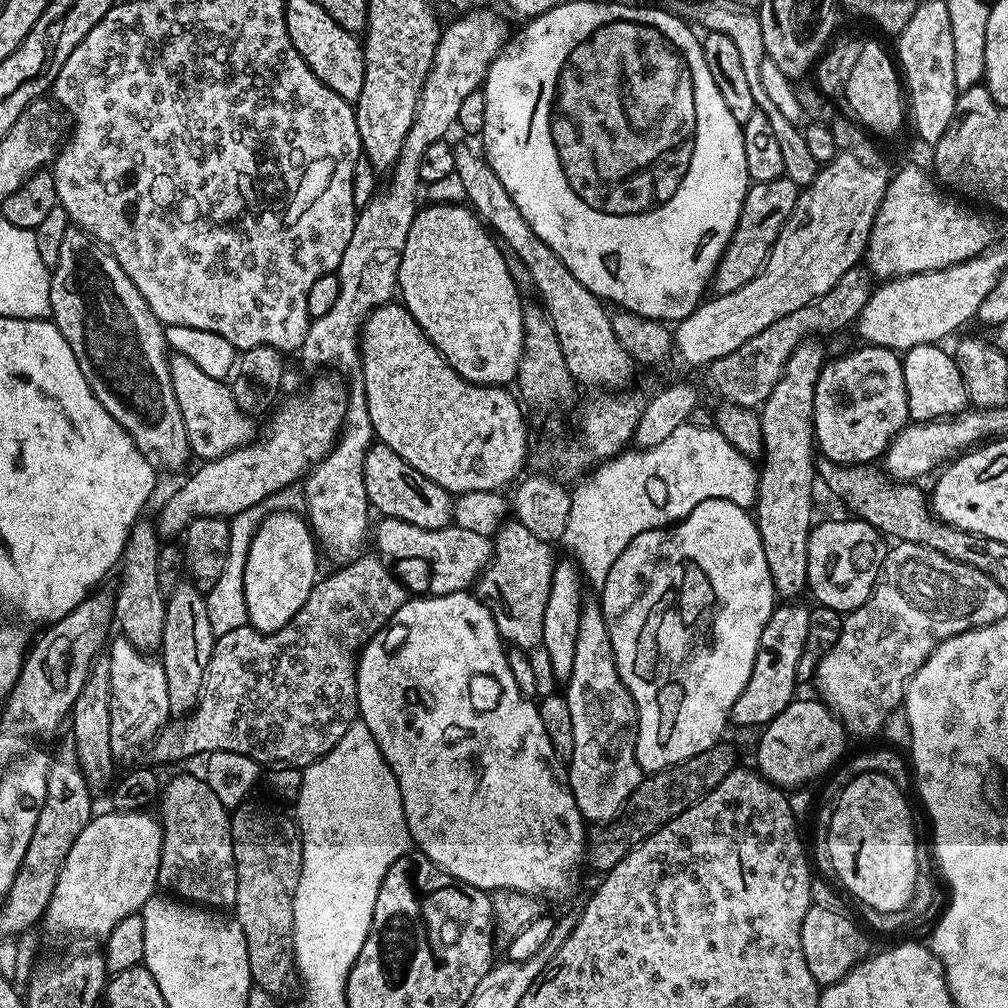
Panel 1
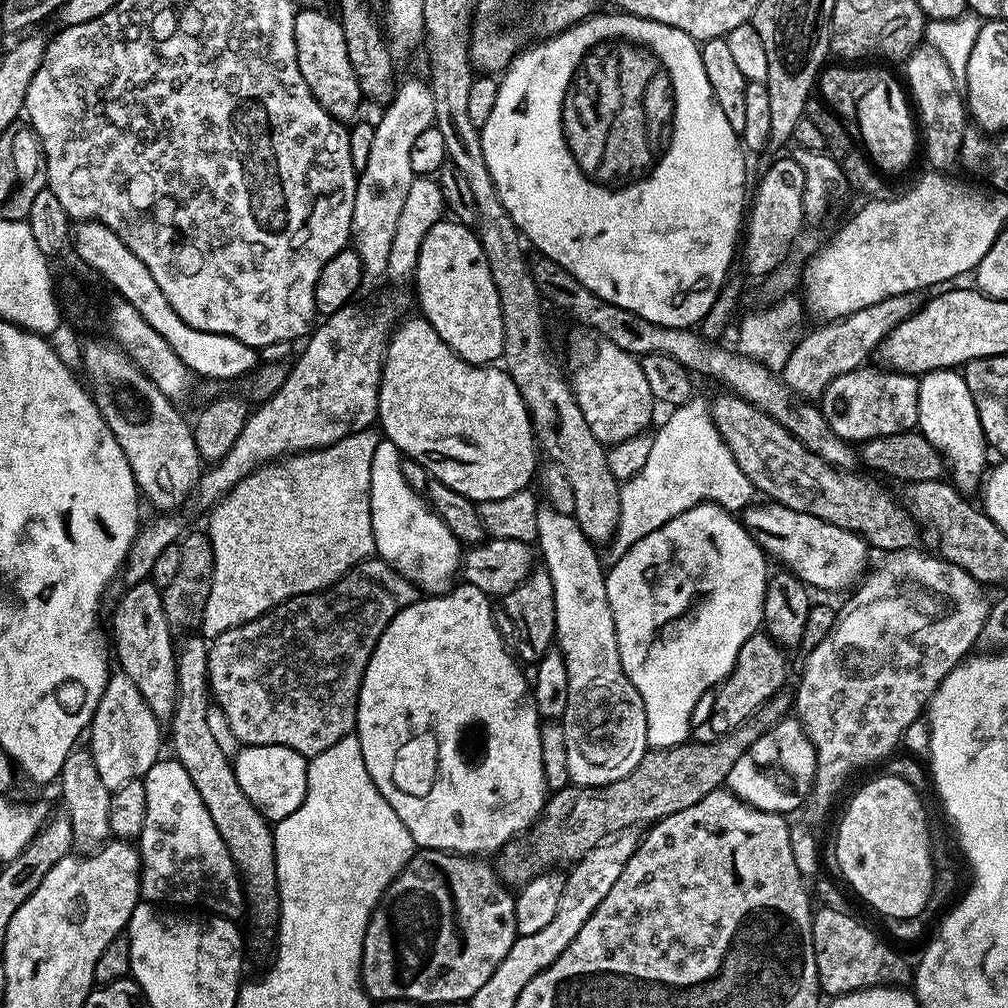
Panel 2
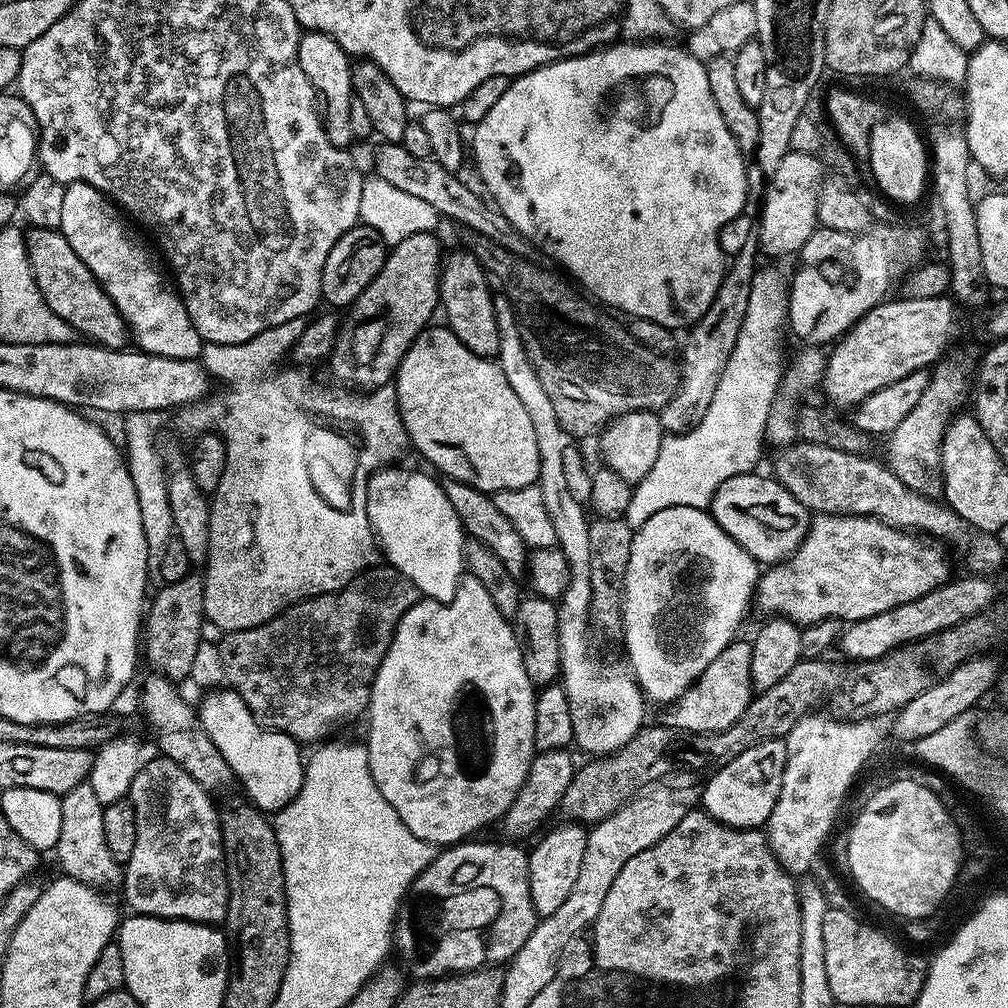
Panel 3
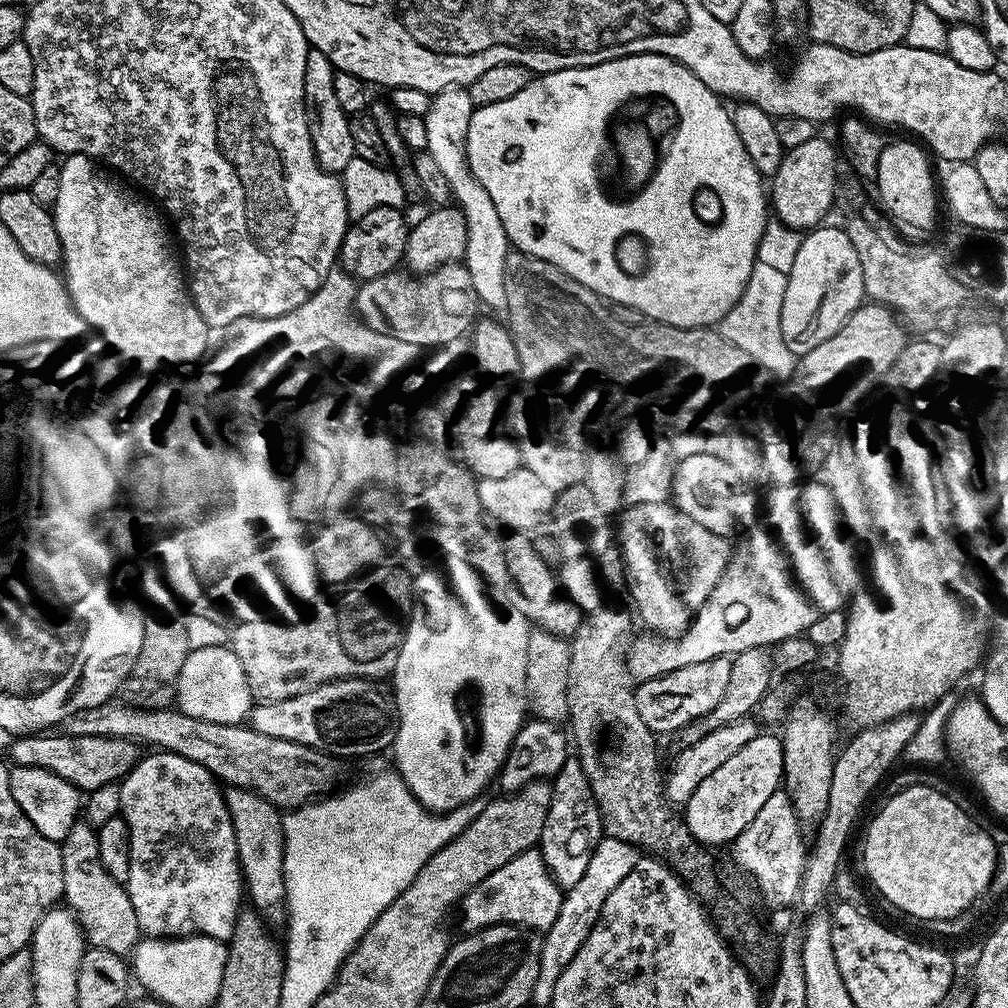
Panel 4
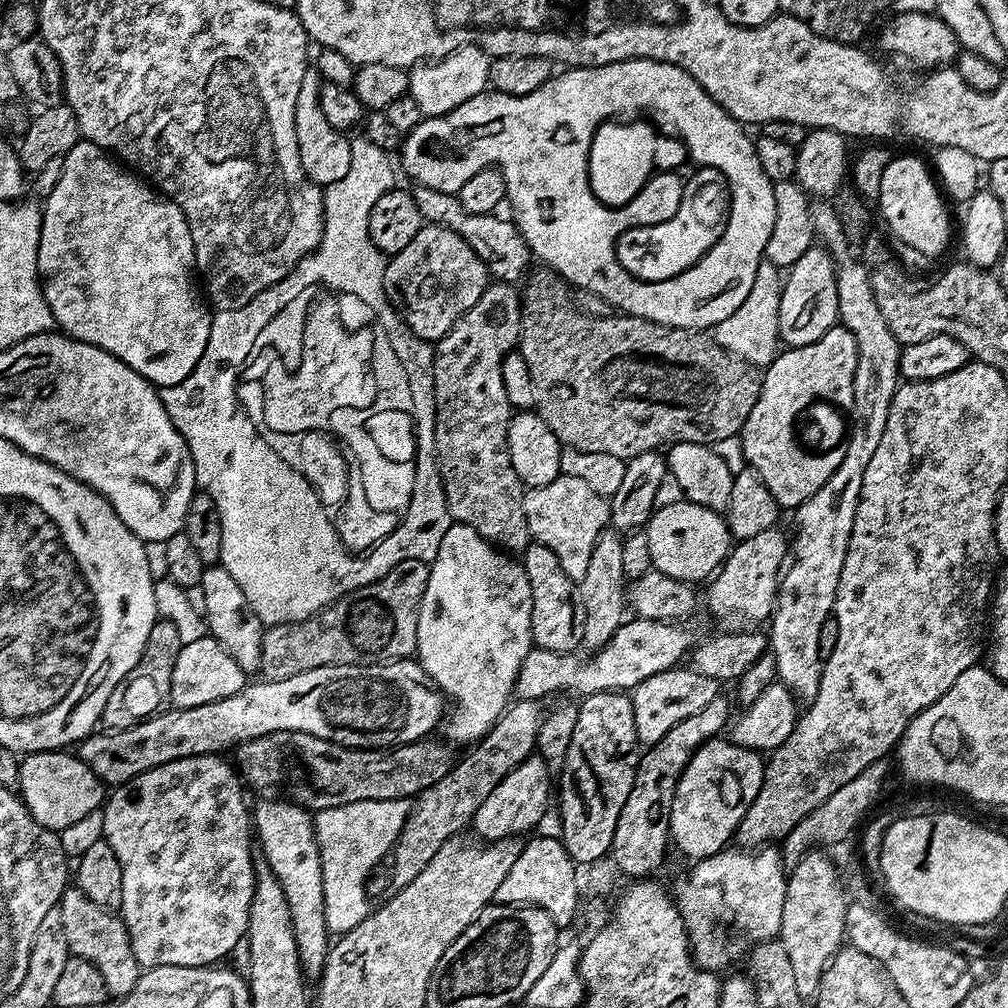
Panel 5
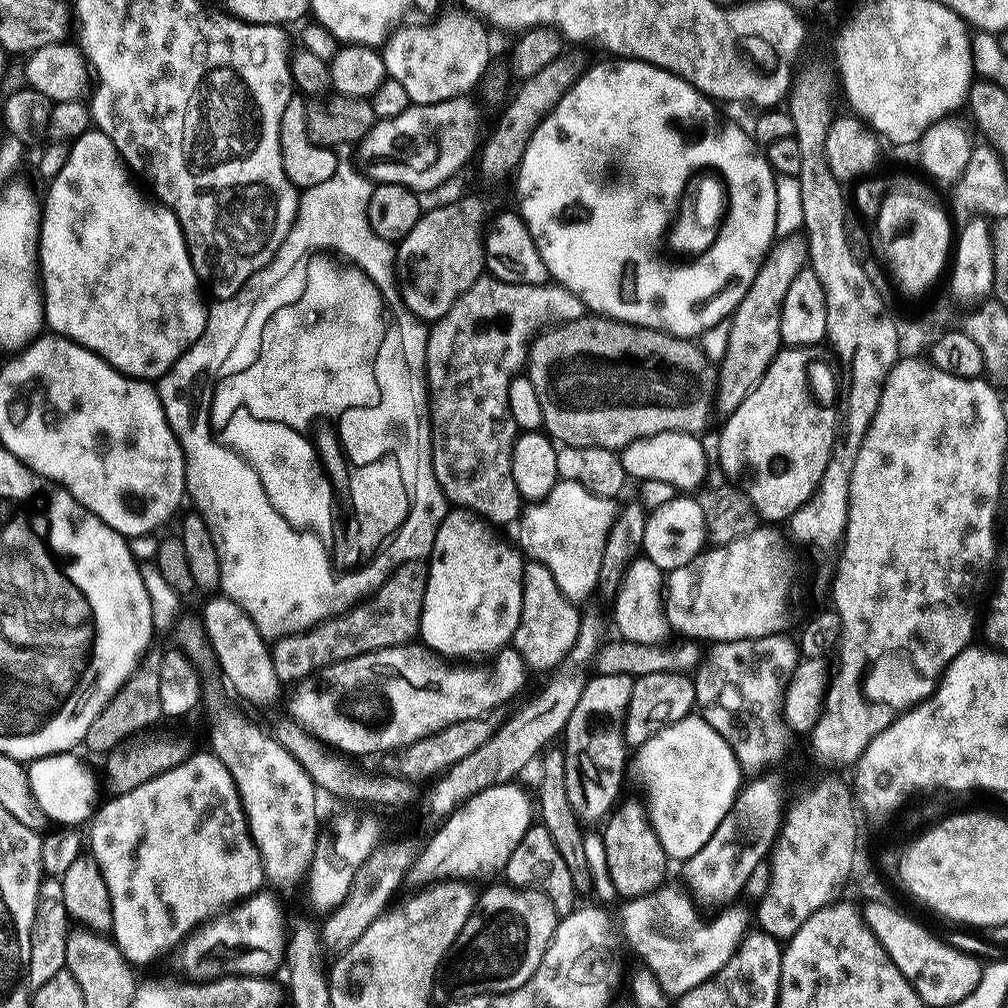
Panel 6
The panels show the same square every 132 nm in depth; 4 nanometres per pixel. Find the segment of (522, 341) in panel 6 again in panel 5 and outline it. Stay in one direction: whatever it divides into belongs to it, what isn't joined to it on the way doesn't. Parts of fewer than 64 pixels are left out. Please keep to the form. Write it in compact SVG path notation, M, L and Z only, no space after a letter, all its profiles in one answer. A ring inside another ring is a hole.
M508 282L489 283L488 289L454 322L454 326L444 335L441 340L435 341L432 353L432 379L434 380L434 398L436 399L436 421L434 422L434 450L436 451L436 468L440 471L440 485L444 487L444 497L448 507L448 515L455 523L465 524L474 530L483 540L500 550L507 550L512 554L523 553L530 543L528 535L528 523L524 513L524 493L526 485L514 470L512 459L508 453L508 426L514 416L512 403L506 398L506 386L502 386L502 362L509 352L517 347L520 338L520 318L521 318L521 293Z

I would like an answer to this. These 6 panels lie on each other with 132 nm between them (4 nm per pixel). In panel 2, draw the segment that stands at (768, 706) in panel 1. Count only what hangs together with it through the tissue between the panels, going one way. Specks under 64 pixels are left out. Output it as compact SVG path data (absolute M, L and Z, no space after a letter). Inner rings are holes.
M763 630L746 638L742 650L738 650L732 673L715 689L716 701L713 702L712 713L708 716L708 728L697 727L695 739L705 744L717 736L725 736L734 731L739 724L746 722L746 718L750 718L750 714L754 714L754 710L758 710L758 706L765 704L775 692L781 691L785 687L784 679L788 676L788 664L784 661L784 656L785 649Z

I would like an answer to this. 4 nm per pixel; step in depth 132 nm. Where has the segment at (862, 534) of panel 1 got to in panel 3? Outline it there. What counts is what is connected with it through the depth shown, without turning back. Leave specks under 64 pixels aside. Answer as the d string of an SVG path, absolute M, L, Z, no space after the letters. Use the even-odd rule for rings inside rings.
M755 471L734 478L726 478L712 496L710 511L713 518L764 566L779 564L794 554L794 550L808 533L810 513L807 508L780 485L779 480L768 476L756 476Z

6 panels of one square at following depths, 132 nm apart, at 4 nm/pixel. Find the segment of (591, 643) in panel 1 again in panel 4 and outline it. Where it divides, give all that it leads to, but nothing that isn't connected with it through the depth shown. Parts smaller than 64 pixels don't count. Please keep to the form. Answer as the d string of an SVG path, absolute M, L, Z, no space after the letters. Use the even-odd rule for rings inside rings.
M457 86L446 88L443 92L435 93L428 105L428 113L423 118L426 122L427 155L432 155L436 168L442 179L448 183L455 203L464 213L468 226L466 250L463 263L470 270L470 278L474 285L474 294L481 305L484 304L496 314L507 313L506 306L506 258L510 251L508 235L502 226L502 218L498 218L498 210L494 210L494 198L486 194L482 182L474 178L468 165L466 154L466 138L470 130L470 118L474 105L467 87Z

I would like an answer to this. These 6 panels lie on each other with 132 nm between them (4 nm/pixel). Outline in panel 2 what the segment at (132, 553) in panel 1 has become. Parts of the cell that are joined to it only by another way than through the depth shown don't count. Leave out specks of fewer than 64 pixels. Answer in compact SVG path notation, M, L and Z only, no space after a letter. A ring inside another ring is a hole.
M145 582L143 584L136 584L133 588L124 588L122 594L124 597L116 604L116 613L112 616L112 628L116 631L116 640L114 636L114 660L120 663L119 671L130 678L136 686L138 686L138 692L146 698L146 704L150 706L150 710L156 716L157 720L161 722L168 722L172 719L172 711L176 705L176 649L177 645L172 644L172 636L174 637L174 629L168 625L168 619L166 618L166 610L164 609L164 597L161 589L157 588L155 584L151 582Z

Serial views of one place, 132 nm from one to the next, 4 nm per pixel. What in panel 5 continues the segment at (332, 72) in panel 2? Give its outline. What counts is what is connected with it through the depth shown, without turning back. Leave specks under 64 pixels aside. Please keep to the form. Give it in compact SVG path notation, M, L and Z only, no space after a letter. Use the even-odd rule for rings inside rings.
M309 70L304 74L304 81L298 90L298 98L296 99L296 109L294 110L294 130L296 131L296 142L298 148L298 158L302 170L308 175L309 180L317 186L327 186L338 182L338 178L342 178L342 174L346 174L346 170L350 168L350 154L352 153L352 140L347 135L338 130L334 130L334 126L330 126L330 122L326 122L326 114L322 114L322 106L320 105L320 90L318 85L321 83L321 76L315 70Z

